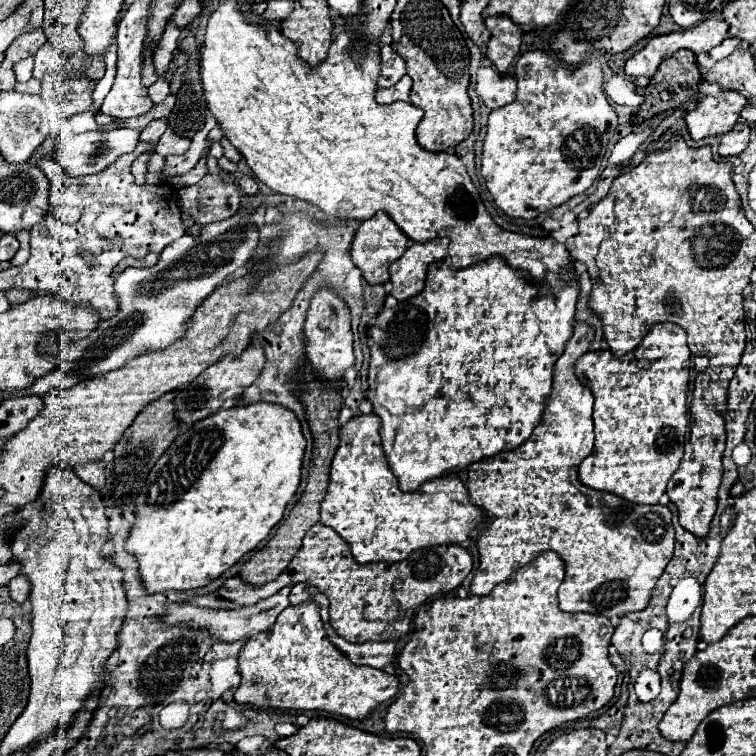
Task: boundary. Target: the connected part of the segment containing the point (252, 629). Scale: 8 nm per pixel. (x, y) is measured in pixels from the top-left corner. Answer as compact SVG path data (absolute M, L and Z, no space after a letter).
M285 586L283 590L269 596L267 600L259 600L253 606L243 606L243 608L235 608L235 610L209 610L209 608L191 606L191 604L183 604L183 606L181 604L171 604L169 614L165 616L165 622L169 622L169 624L189 624L193 628L207 628L209 632L213 632L213 636L217 640L235 642L239 638L247 638L247 636L251 638L259 632L269 630L275 624L281 610L285 610L285 606L289 604L289 600L287 600L289 592L291 592L291 586Z

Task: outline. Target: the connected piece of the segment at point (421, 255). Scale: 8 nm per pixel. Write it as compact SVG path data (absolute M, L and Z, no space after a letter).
M435 238L427 242L413 242L405 254L389 266L391 272L391 296L397 300L409 300L417 296L425 286L427 266L447 256L447 238Z

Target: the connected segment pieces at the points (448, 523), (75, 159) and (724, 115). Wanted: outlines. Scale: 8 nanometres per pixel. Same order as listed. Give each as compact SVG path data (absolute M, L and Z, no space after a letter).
M359 414L353 416L347 424L339 428L339 448L333 456L329 470L327 494L321 500L321 518L319 522L331 526L341 534L343 540L351 546L357 562L375 562L387 560L397 562L411 554L411 550L437 546L437 544L467 544L473 530L479 530L479 524L485 522L485 516L477 506L471 504L465 484L457 476L441 476L425 482L415 492L401 492L397 478L393 476L383 446L381 446L381 420L377 414Z
M115 128L115 130L107 130L107 132L75 134L69 138L61 138L57 142L53 158L61 164L61 168L67 176L97 174L97 172L105 170L109 164L113 164L113 160L117 160L121 154L133 152L137 142L139 142L139 134L141 134L139 130L131 130L131 128Z
M719 92L717 96L705 96L699 106L685 116L687 128L693 140L707 136L727 134L739 120L747 98L739 92Z

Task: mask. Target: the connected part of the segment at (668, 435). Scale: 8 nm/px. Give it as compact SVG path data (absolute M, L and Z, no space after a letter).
M671 322L655 324L641 344L625 354L615 356L613 352L587 352L575 360L575 376L581 384L589 386L595 406L593 406L593 424L595 424L595 446L591 456L579 466L579 480L585 486L595 490L617 494L629 502L637 504L657 504L665 494L669 478L681 464L683 442L687 432L687 390L689 390L689 368L691 356L687 346L687 336L681 326Z

